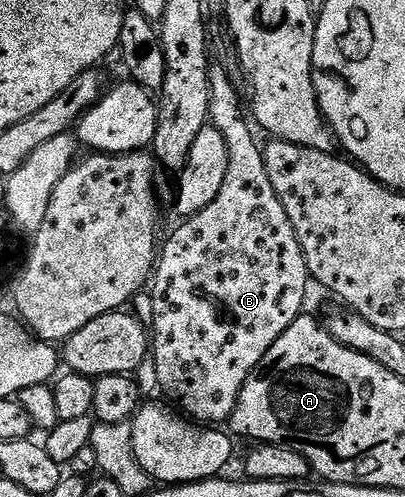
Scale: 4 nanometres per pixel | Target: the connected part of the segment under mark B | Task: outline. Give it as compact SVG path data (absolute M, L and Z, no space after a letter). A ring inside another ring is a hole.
M210 66L209 69L209 123L219 133L223 133L223 141L227 141L227 178L223 181L223 189L219 189L219 197L207 205L199 213L188 216L173 231L173 236L169 240L164 240L159 251L159 258L155 263L155 270L151 276L151 288L153 287L153 327L151 323L151 364L153 371L157 374L157 381L162 391L171 399L169 400L176 408L179 408L188 418L203 425L217 425L226 422L234 411L238 403L238 395L246 383L247 377L263 361L267 349L279 341L296 319L306 310L305 298L309 295L311 288L311 276L307 269L307 261L303 257L303 249L295 237L295 229L287 217L287 209L283 209L283 201L279 201L279 193L275 193L275 185L271 185L271 176L267 173L265 164L265 152L262 144L257 144L257 139L253 136L255 127L247 118L247 111L241 108L241 95L237 92L237 87L233 84L233 79L229 76L229 71L225 67Z

